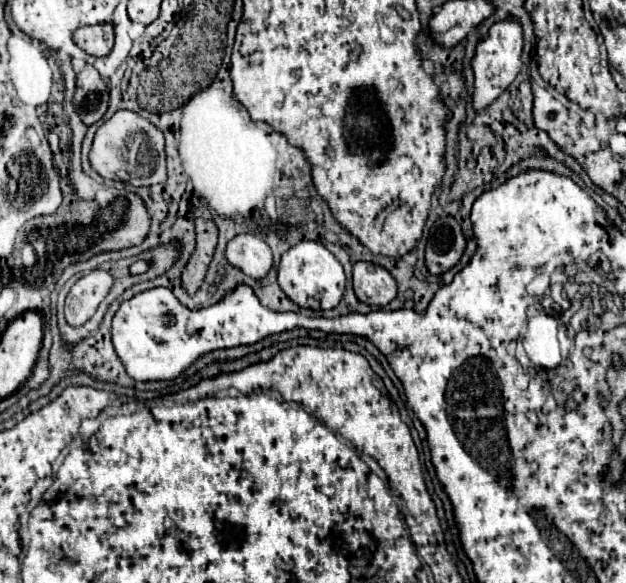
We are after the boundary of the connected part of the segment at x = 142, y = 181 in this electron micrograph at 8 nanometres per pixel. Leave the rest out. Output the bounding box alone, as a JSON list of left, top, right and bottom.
[90,110,166,186]

